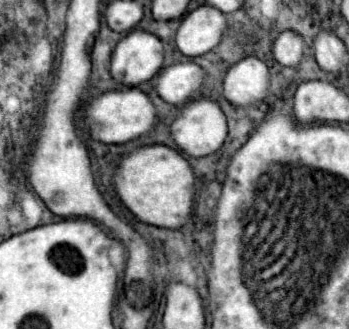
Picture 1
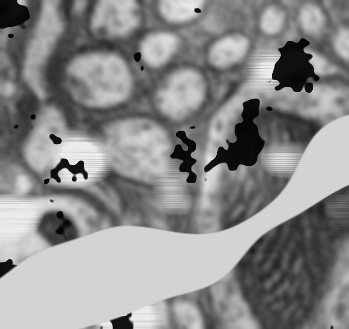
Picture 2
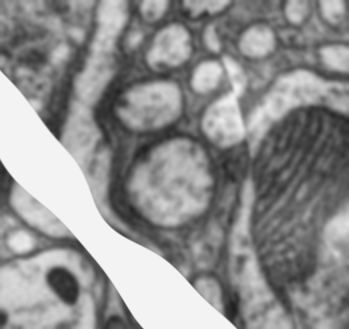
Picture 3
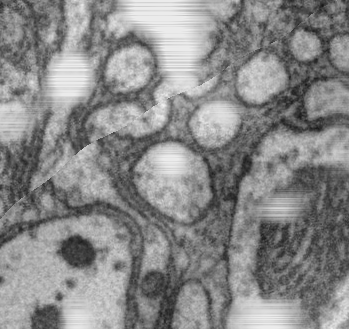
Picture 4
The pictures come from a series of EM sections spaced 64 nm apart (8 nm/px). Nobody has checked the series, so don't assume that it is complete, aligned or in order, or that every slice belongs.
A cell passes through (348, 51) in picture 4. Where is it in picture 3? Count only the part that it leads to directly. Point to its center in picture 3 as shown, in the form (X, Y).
(331, 3)

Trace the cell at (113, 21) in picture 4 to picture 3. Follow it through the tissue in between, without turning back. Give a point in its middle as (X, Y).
(153, 7)

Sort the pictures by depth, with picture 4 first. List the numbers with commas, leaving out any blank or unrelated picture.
4, 1, 2, 3

